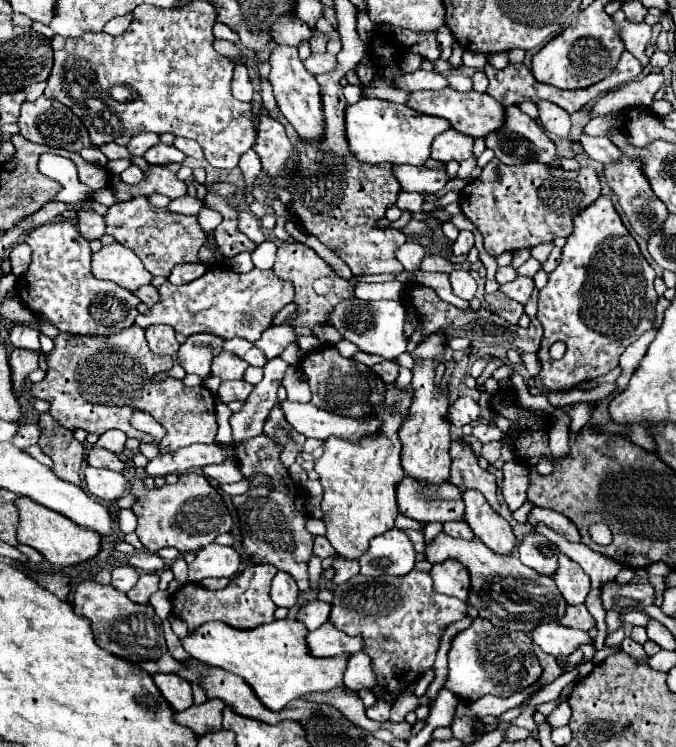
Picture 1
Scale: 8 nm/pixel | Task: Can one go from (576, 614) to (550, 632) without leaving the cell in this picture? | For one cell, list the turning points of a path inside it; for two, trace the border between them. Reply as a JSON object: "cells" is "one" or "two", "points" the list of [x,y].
{"cells":"two","points":[[559,622],[561,625],[564,625],[565,627],[575,628],[581,631],[588,631]]}

